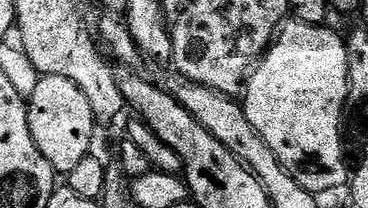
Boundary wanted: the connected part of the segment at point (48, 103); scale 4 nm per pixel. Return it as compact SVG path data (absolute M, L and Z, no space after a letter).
M49 74L41 77L34 96L27 98L30 132L38 152L56 169L57 175L67 176L93 149L92 137L96 134L98 123L90 108L90 100L70 80Z

